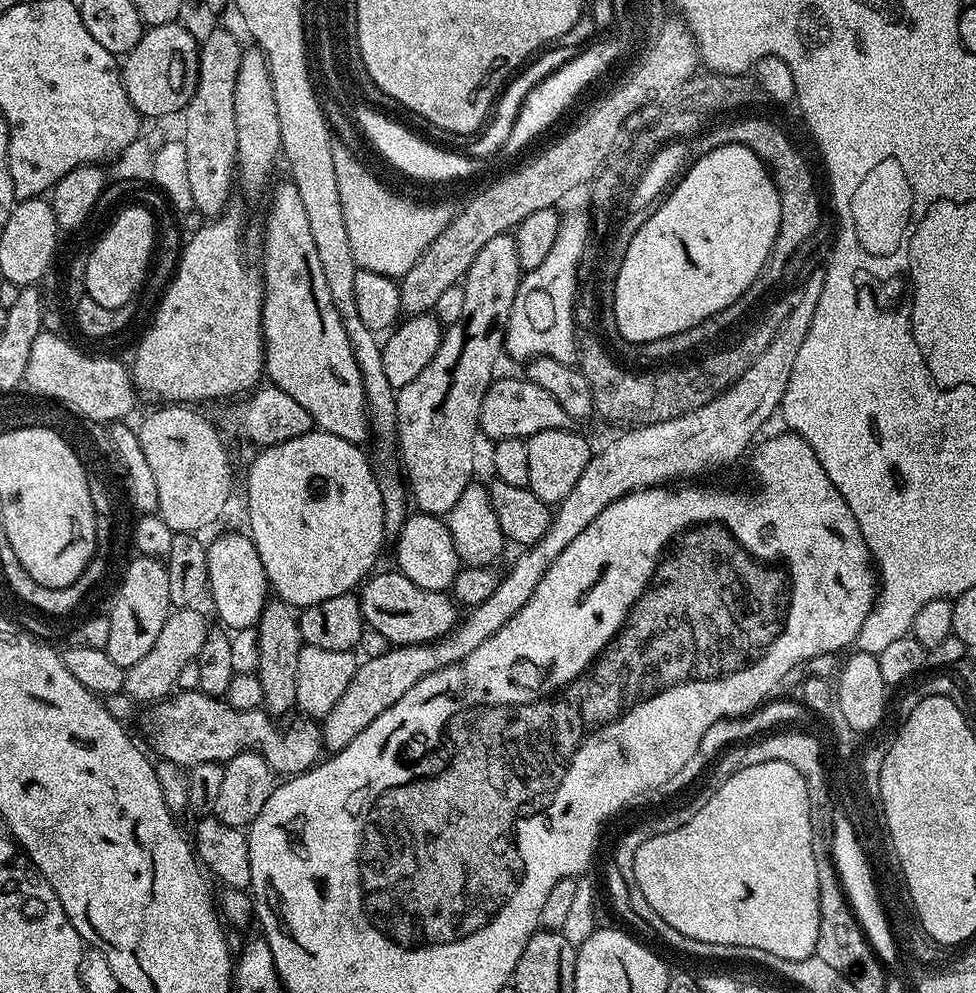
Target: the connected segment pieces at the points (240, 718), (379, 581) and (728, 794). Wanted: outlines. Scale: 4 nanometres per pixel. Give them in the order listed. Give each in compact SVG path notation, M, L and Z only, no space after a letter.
M180 690L167 698L153 703L148 713L141 718L147 747L157 752L161 761L179 765L189 770L195 764L214 762L224 764L239 752L257 752L284 778L307 772L321 759L324 739L320 724L303 714L283 732L277 721L263 707L248 710L232 709L223 699L208 696L199 690Z
M399 570L391 571L377 571L369 575L359 589L365 625L382 634L392 646L429 644L447 636L458 623L455 599L447 591L422 590L422 586L414 586L414 582L410 582L410 578L406 578Z
M762 762L758 766L746 766L746 770L738 770L729 780L715 785L716 793L695 813L689 815L685 824L670 828L658 834L642 846L638 846L636 854L636 880L640 880L640 888L644 888L644 896L656 904L660 916L668 916L680 934L688 932L688 936L700 936L704 940L724 940L724 944L750 946L754 950L766 950L766 954L774 954L777 958L787 960L805 960L816 955L818 946L818 866L814 866L814 846L810 830L810 797L806 795L806 782L794 766L786 762Z

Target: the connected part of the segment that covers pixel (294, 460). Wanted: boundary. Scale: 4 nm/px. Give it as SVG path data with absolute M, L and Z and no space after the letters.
M313 430L298 438L290 438L290 442L275 444L269 448L259 449L248 468L248 528L247 535L252 537L258 550L258 558L262 558L262 566L266 570L266 578L271 591L279 599L291 604L293 608L309 608L318 602L326 602L326 598L338 598L342 594L352 592L377 567L376 559L380 556L380 547L386 543L384 535L384 511L382 510L382 494L377 473L372 472L368 460L364 457L365 449L358 444L351 444L346 438L338 438L329 432Z

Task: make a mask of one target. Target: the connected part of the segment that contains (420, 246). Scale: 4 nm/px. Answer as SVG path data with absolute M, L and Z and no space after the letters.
M342 146L334 147L334 174L338 174L338 198L342 202L342 218L346 220L346 235L350 238L350 250L354 250L357 269L393 278L404 276L449 222L450 212L442 205L415 204L383 188Z

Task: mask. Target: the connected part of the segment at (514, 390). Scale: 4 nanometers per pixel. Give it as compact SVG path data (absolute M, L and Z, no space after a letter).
M520 378L520 380L500 379L493 379L492 385L488 387L488 393L484 395L482 410L480 411L479 431L483 435L485 432L490 438L489 441L495 442L505 438L527 438L542 430L562 430L573 423L572 416L566 414L566 410L562 410L562 406L558 406L558 401L552 395L546 394L546 390L542 390L542 386L530 382L527 378Z

